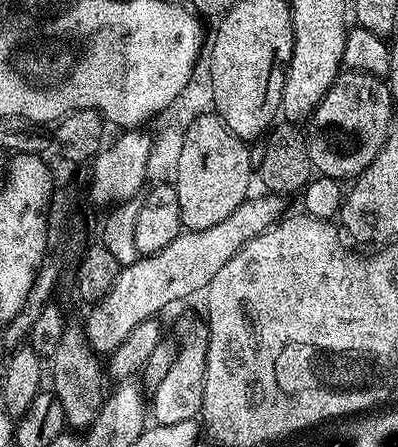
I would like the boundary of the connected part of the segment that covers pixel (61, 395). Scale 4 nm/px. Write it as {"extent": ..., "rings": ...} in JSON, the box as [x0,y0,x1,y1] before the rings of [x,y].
{"extent":[49,323,105,430],"rings":[[[68,323],[57,348],[49,357],[51,363],[51,384],[55,396],[61,402],[63,418],[68,429],[80,428],[86,430],[97,418],[100,406],[105,399],[105,387],[103,388],[104,369],[101,367],[100,357],[91,351],[87,345],[87,335],[83,333],[78,323]]]}

